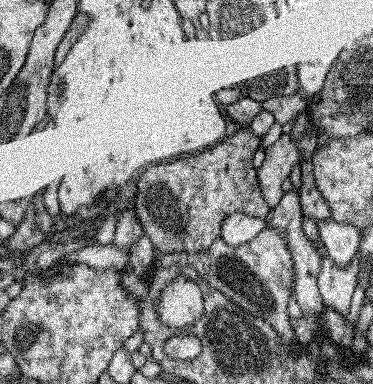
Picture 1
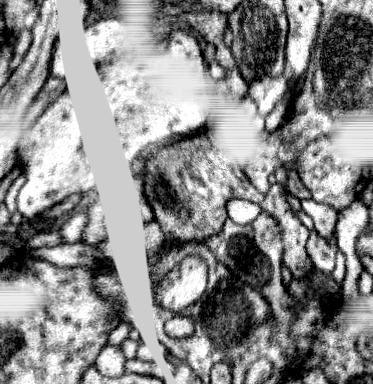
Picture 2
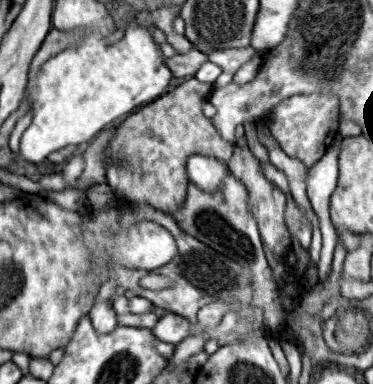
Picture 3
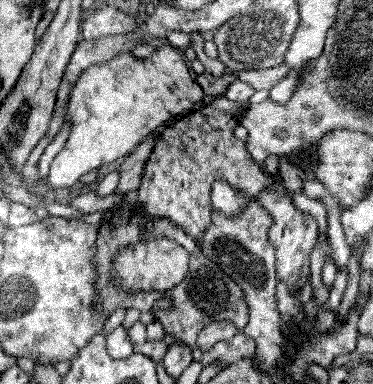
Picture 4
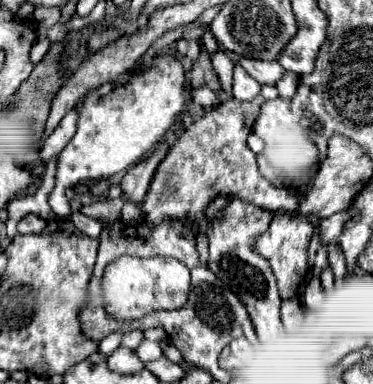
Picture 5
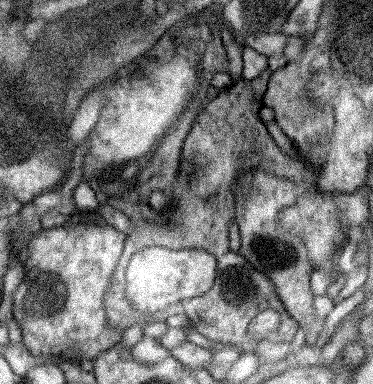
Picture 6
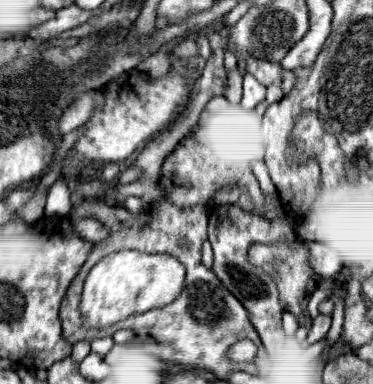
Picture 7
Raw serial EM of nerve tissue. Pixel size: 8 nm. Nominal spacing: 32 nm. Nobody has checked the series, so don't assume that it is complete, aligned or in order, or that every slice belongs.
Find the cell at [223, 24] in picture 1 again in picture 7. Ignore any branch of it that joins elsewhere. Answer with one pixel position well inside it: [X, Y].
[268, 31]

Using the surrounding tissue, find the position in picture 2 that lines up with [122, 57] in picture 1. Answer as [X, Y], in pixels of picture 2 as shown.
[131, 96]

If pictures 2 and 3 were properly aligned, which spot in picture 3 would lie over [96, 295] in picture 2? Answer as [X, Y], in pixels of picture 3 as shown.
[88, 244]

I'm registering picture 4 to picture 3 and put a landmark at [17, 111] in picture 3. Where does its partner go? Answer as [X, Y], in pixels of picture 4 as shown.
[47, 138]

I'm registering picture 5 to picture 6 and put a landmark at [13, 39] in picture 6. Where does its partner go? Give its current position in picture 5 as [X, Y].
[16, 60]

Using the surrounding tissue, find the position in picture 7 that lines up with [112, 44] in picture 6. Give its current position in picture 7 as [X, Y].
[105, 57]

